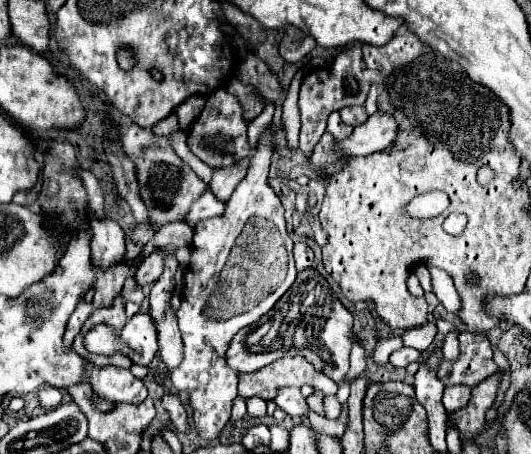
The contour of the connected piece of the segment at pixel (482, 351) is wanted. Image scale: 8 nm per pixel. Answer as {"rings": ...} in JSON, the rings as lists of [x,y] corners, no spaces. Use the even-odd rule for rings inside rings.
{"rings":[[[461,332],[459,338],[459,358],[447,360],[441,358],[437,378],[445,386],[463,384],[463,386],[477,386],[485,378],[497,374],[497,364],[491,358],[491,342],[483,334]]]}

